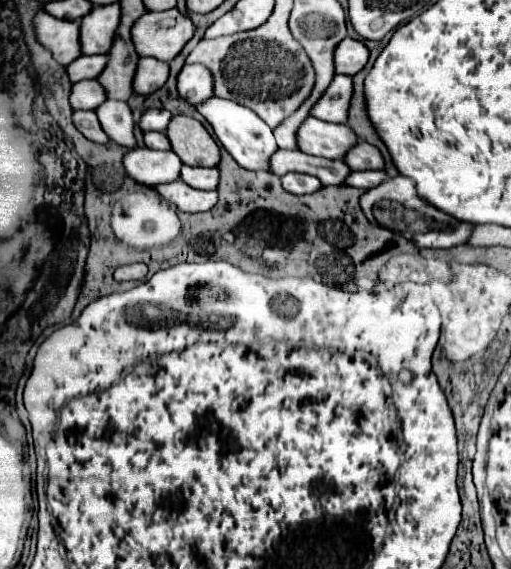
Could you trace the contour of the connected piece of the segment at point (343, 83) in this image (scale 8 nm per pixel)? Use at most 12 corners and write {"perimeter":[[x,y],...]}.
{"perimeter":[[335,75],[311,115],[345,123],[353,97],[353,79]]}

